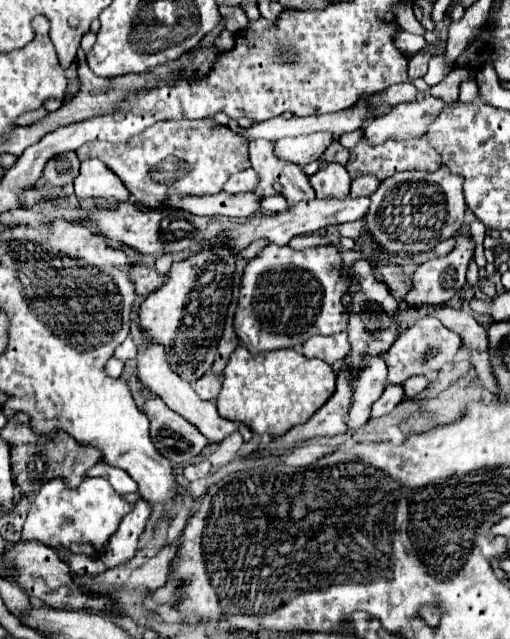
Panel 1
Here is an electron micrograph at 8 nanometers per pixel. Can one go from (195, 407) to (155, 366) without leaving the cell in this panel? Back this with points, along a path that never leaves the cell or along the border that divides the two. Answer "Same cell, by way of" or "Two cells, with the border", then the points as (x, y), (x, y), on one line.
Same cell, by way of (173, 389)

